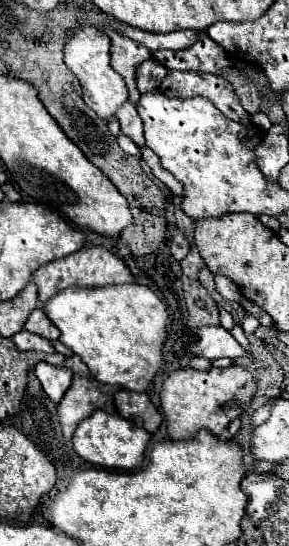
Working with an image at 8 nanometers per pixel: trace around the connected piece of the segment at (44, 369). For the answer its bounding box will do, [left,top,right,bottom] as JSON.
[35,361,73,403]

